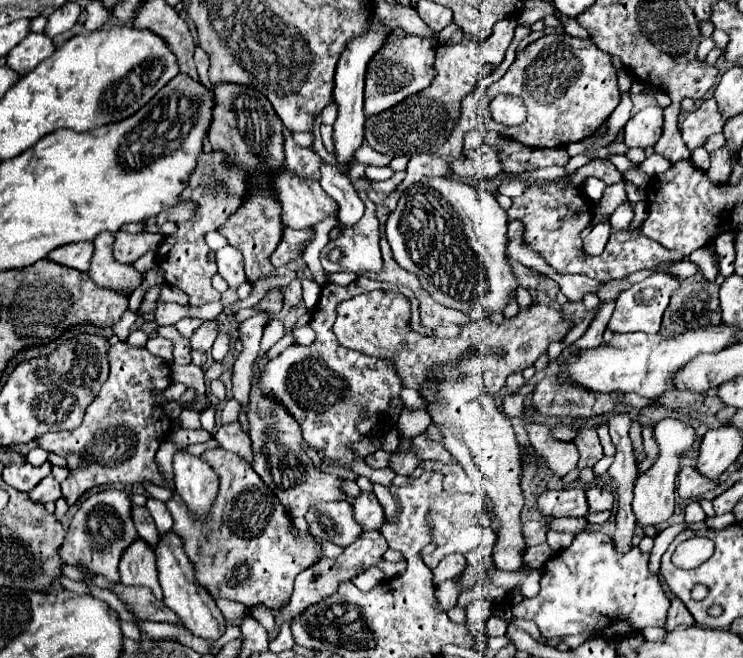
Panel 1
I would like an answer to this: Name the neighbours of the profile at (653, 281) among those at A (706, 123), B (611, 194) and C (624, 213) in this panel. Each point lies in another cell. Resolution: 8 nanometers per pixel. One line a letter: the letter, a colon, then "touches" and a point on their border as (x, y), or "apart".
A: apart
B: apart
C: apart

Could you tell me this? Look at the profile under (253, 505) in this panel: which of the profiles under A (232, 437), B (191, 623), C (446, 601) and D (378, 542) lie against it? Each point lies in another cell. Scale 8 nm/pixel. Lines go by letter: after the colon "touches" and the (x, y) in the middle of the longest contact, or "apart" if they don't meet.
A: touches (236, 453)
B: touches (192, 563)
C: apart
D: touches (293, 583)

